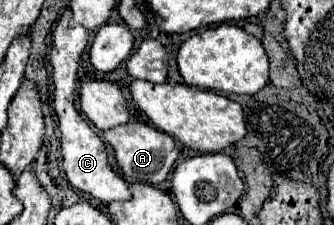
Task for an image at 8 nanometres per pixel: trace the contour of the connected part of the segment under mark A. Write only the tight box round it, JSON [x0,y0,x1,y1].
[102,122,180,184]

